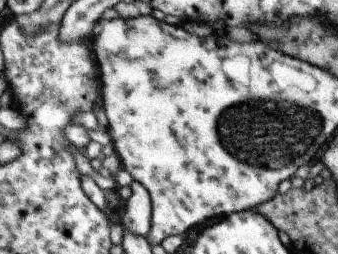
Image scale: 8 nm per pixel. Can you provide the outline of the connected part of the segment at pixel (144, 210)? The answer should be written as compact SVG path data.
M134 180L130 185L131 197L124 201L125 208L121 214L123 229L133 231L135 235L147 237L151 233L153 225L153 203L149 190L143 183Z

